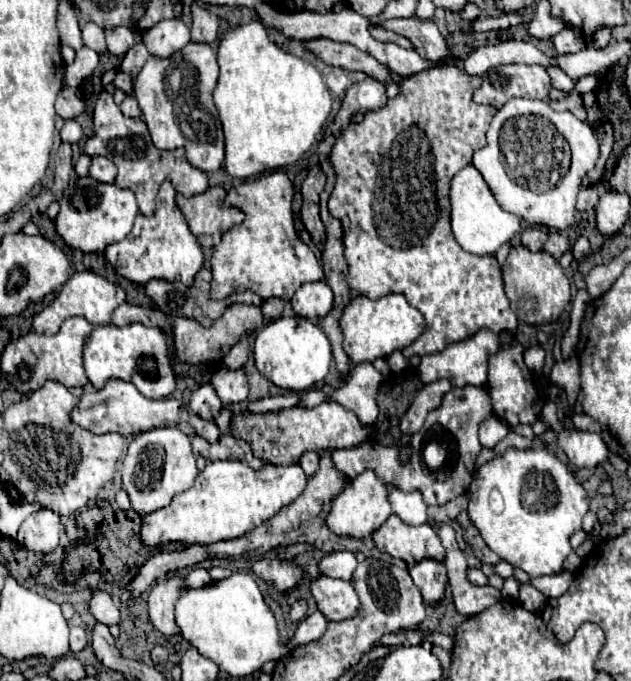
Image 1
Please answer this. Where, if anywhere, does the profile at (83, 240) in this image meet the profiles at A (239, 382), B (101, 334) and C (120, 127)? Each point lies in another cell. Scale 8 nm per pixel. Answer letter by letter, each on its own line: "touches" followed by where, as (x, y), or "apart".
A: apart
B: apart
C: touches (133, 192)

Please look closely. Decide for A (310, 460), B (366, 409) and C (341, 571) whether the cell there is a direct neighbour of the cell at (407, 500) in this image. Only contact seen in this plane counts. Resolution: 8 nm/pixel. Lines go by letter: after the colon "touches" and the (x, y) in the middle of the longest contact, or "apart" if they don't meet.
A: apart
B: apart
C: apart

